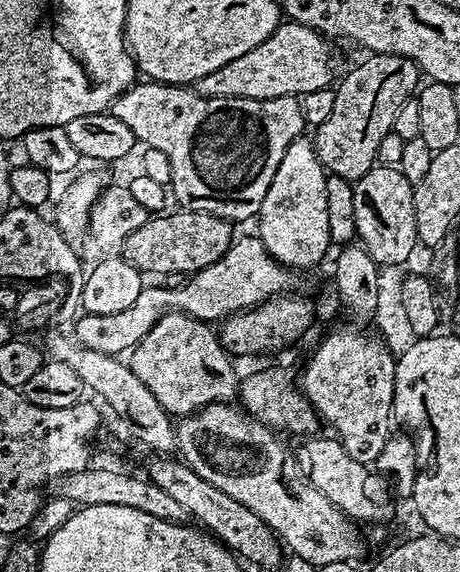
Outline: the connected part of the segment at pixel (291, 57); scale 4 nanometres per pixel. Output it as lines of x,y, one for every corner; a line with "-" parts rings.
293,20
283,21
274,29
272,36
264,40
264,44
256,44
252,52
236,56
236,60
224,64
224,68
208,72
208,76
193,83
192,89
205,98
248,100
272,100
280,96
298,98
327,89
335,81
334,50
330,47
330,42
331,39
327,35
302,23

